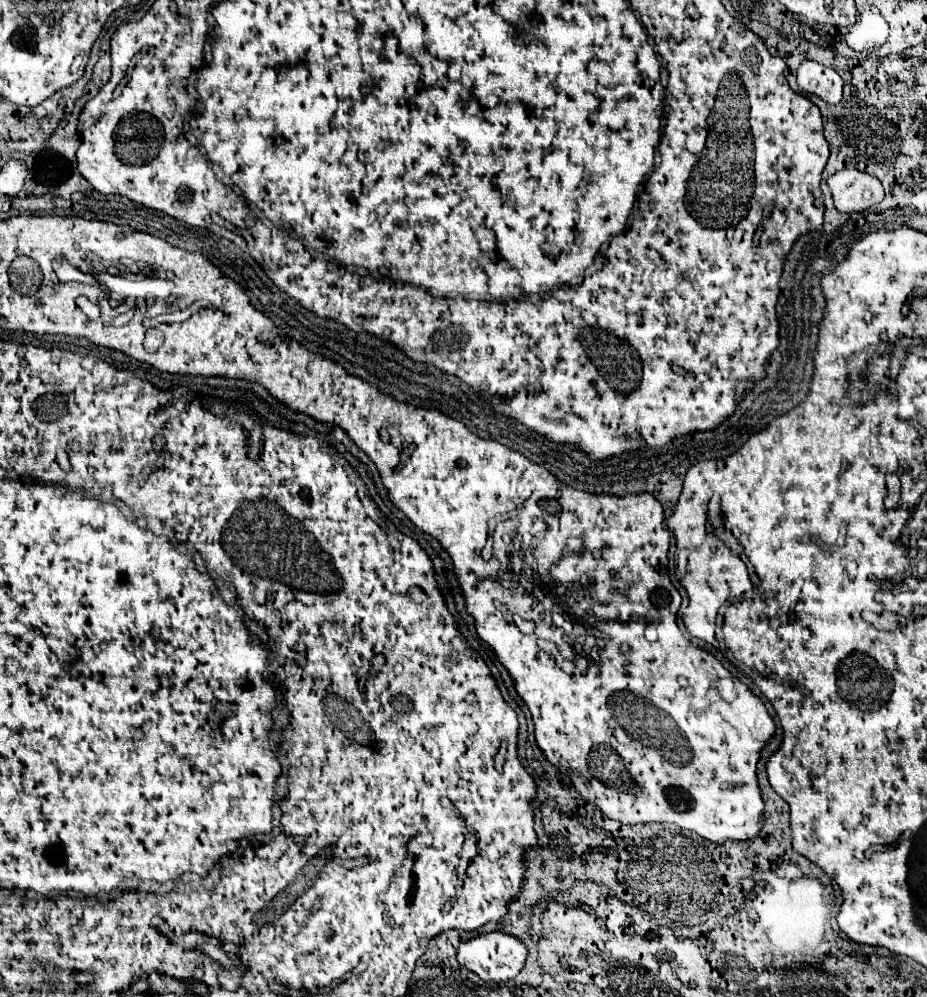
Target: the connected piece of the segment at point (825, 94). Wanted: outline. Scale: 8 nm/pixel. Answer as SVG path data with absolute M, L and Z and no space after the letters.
M803 61L797 69L797 83L801 91L817 95L825 103L841 101L843 79L831 67L819 65L815 61Z

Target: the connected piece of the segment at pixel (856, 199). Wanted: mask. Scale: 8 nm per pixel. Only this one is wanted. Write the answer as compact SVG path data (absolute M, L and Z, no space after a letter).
M857 169L837 171L827 179L835 209L841 213L863 213L883 199L883 187L877 177Z

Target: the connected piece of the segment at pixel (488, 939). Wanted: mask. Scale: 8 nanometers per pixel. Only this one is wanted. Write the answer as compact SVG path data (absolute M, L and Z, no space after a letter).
M491 931L461 943L457 961L477 973L483 981L509 981L525 963L525 945L507 933Z

